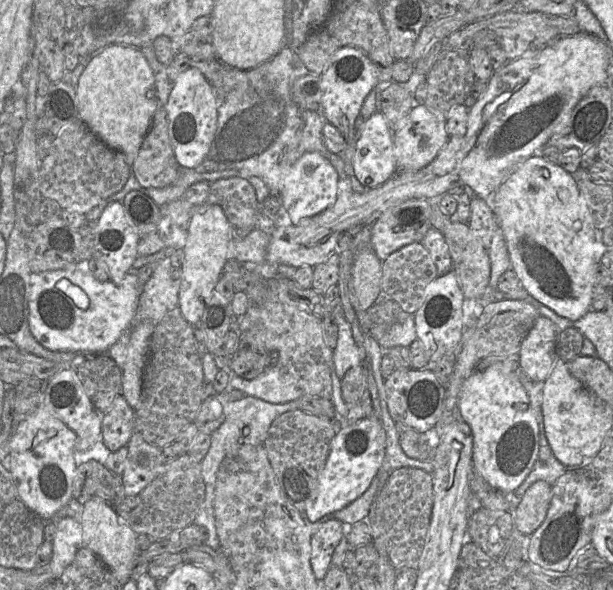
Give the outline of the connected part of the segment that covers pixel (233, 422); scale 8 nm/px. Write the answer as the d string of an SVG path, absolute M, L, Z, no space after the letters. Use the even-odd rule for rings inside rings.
M219 392L206 398L201 404L195 420L199 431L211 434L209 450L200 462L202 478L205 484L205 498L193 521L194 524L207 530L205 545L222 551L216 530L214 516L214 492L219 467L227 456L232 456L240 444L264 444L272 422L281 414L300 409L300 400L273 404L252 396L244 396L240 400L231 401L225 392Z

